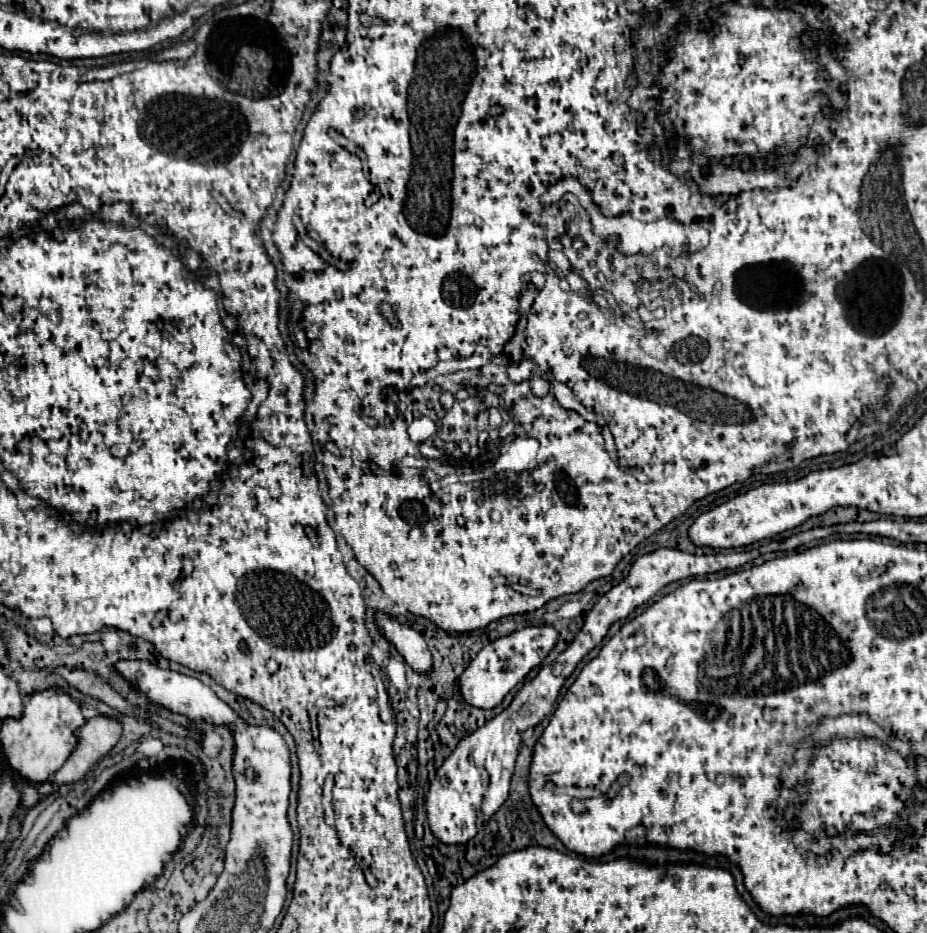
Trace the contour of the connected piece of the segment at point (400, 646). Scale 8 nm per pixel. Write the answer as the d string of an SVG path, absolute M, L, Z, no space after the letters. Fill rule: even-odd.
M385 613L377 615L377 625L381 627L383 635L395 645L395 649L403 655L403 659L417 671L417 673L427 673L429 669L433 669L433 659L427 643L423 641L423 637L409 629L407 625L401 625L399 621L391 619Z

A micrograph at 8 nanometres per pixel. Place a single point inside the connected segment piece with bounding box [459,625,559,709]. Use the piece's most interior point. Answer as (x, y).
(499, 666)

